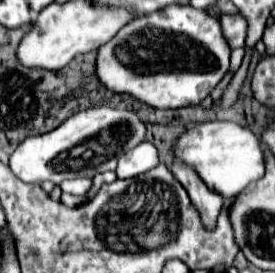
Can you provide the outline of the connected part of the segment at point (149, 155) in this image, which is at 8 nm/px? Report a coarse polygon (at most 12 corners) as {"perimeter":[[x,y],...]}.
{"perimeter":[[143,141],[123,159],[119,179],[141,175],[159,165],[155,145]]}

